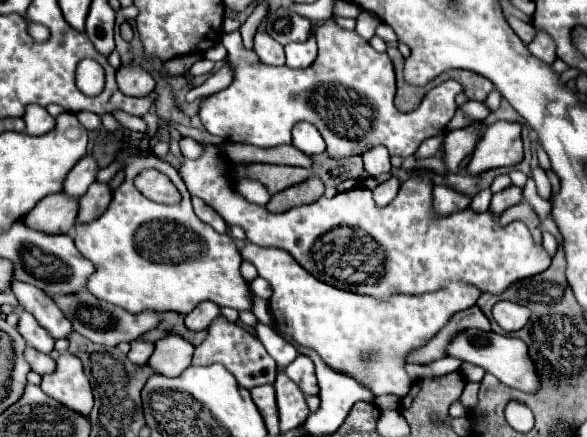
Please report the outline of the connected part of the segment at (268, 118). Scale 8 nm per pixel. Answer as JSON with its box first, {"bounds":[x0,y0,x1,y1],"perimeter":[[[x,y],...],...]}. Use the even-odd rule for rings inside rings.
{"bounds":[200,19,462,157],"perimeter":[[[332,19],[316,31],[316,41],[316,61],[306,69],[290,69],[260,63],[254,51],[242,47],[239,30],[224,33],[221,43],[234,67],[234,81],[228,89],[202,101],[200,119],[204,129],[226,141],[276,147],[291,144],[294,125],[308,121],[322,133],[330,157],[364,155],[376,145],[384,145],[390,155],[410,157],[424,139],[444,133],[458,109],[454,101],[462,93],[458,81],[446,81],[430,89],[418,109],[400,113],[394,107],[394,67],[386,53],[374,51],[356,31],[340,29]]]}

